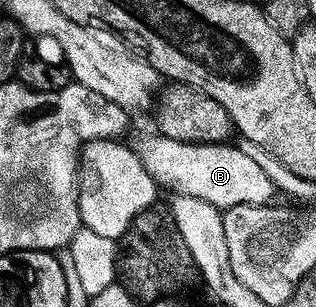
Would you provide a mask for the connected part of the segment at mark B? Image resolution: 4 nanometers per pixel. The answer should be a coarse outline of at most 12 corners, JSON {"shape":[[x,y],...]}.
{"shape":[[148,138],[161,187],[225,210],[267,206],[274,187],[235,144]]}

